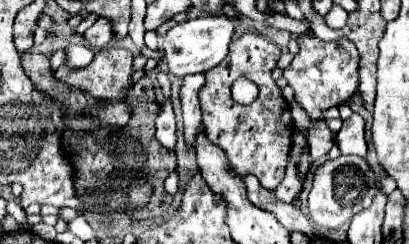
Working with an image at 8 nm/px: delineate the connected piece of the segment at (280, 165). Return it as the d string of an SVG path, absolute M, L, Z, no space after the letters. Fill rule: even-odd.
M244 34L240 42L232 40L228 56L216 68L212 68L212 72L204 74L206 82L200 88L204 134L208 136L208 140L212 140L212 144L224 150L230 170L238 178L252 174L268 190L274 190L284 178L294 134L290 106L286 104L280 88L272 80L272 70L276 68L278 58L280 58L278 46L268 42L264 36ZM238 78L254 80L254 84L260 90L258 98L248 106L236 104L230 96L232 82Z

